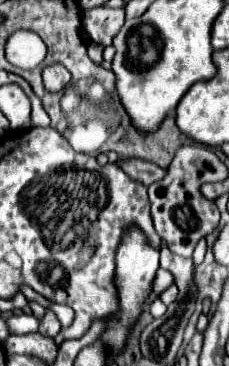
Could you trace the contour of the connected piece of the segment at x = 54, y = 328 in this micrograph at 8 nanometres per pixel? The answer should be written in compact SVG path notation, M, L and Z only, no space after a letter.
M50 310L40 318L40 328L38 328L38 332L44 334L44 336L52 336L52 338L60 332L60 322L58 322L58 318L56 318Z

